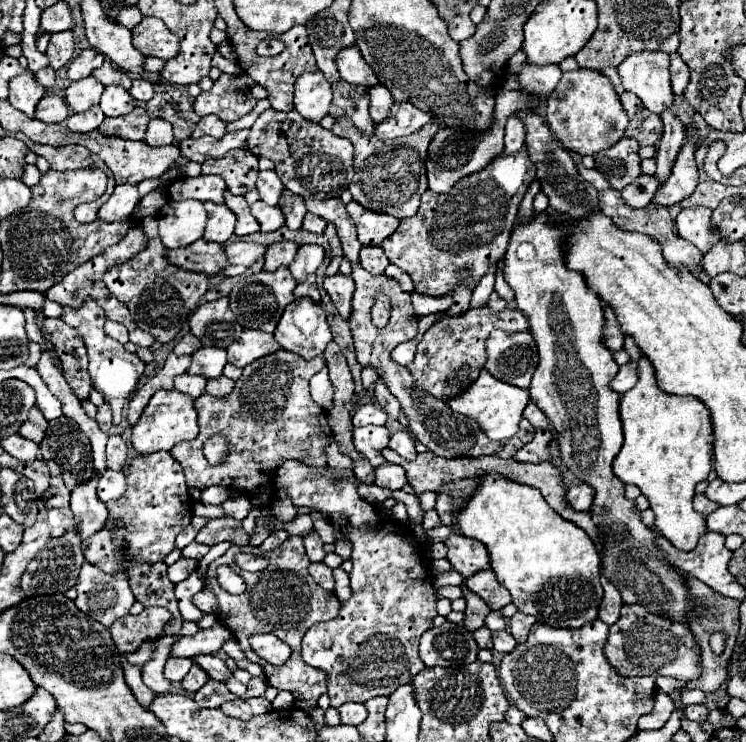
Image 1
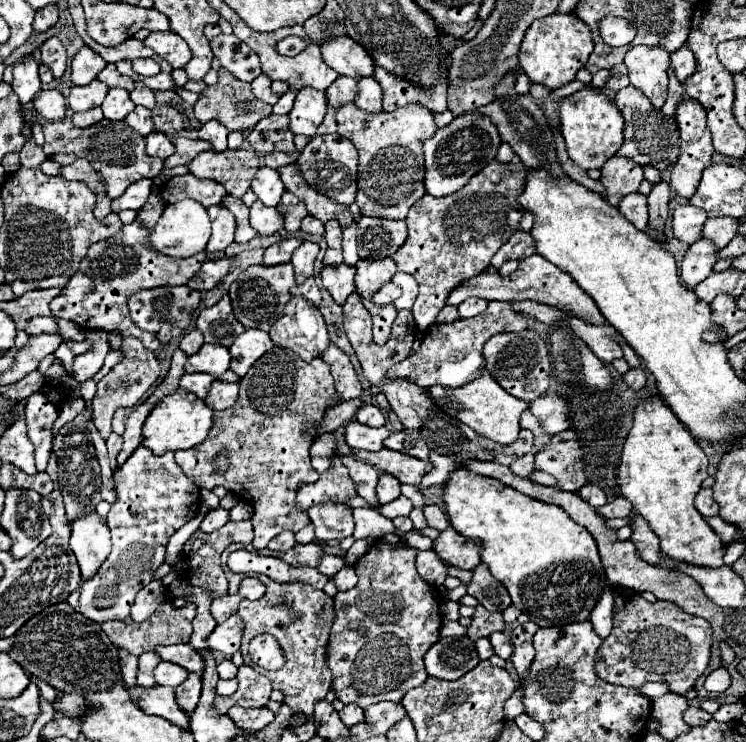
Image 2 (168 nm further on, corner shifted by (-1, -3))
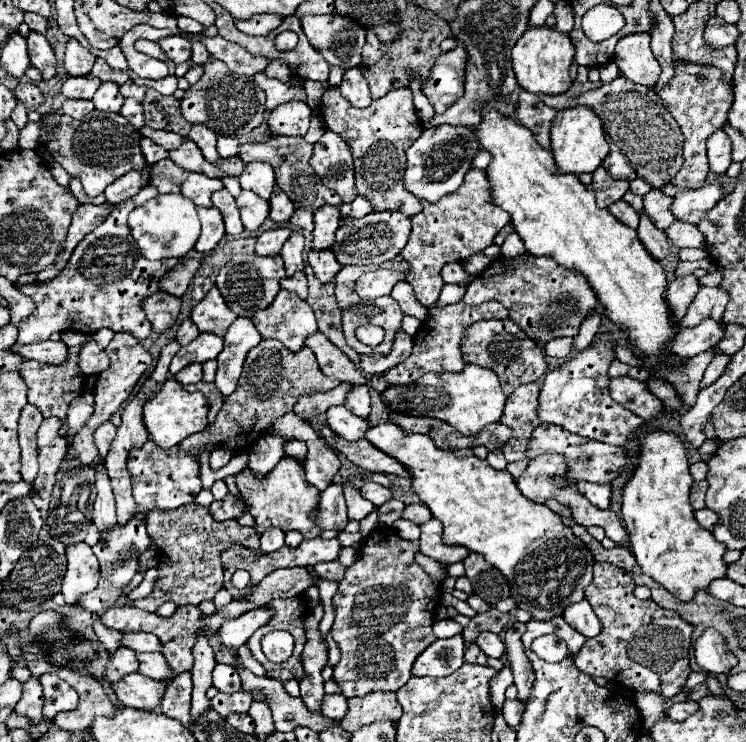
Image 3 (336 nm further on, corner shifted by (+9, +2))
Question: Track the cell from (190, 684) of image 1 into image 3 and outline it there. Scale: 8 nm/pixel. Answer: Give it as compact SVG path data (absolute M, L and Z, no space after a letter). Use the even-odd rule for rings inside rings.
M184 672L182 676L176 676L174 682L168 684L166 694L162 698L162 712L168 718L180 720L184 726L190 724L190 694L192 694L192 680L190 672Z

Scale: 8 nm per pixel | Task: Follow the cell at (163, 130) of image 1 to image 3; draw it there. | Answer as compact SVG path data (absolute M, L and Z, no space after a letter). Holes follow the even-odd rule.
M142 138L140 148L142 148L142 156L144 156L146 164L156 164L158 160L168 158L168 150L160 148L160 146L158 146L158 144L154 144L150 138Z

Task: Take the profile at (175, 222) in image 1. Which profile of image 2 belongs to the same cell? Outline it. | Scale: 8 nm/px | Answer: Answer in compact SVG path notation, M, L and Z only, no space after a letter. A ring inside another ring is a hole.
M182 199L174 205L166 205L162 217L158 219L150 243L156 251L170 255L170 257L192 257L198 251L206 249L210 237L210 219L206 213L206 207L202 207L200 203L192 201L192 199Z

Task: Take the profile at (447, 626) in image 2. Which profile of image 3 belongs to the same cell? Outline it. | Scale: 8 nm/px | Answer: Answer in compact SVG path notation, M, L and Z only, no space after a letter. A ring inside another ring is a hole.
M438 620L438 622L434 622L434 634L438 636L438 638L450 638L450 636L454 636L454 634L460 634L462 632L462 626L460 624L456 624L454 620Z

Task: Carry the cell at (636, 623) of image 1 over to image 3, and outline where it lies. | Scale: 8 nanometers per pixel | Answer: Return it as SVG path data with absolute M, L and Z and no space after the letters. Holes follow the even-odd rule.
M606 562L594 564L594 580L584 594L602 622L602 632L584 642L582 650L574 654L574 664L590 676L602 676L634 692L656 692L662 698L672 698L682 692L692 672L688 654L694 628L678 612L660 608L654 600L638 600L632 592L634 580L628 572Z

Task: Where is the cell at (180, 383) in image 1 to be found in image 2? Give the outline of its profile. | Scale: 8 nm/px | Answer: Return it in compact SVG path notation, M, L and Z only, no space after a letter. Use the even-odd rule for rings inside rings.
M184 373L182 379L180 379L180 387L186 389L186 391L192 391L198 399L206 399L212 381L214 381L214 377L208 375L208 373L194 373L194 375Z

